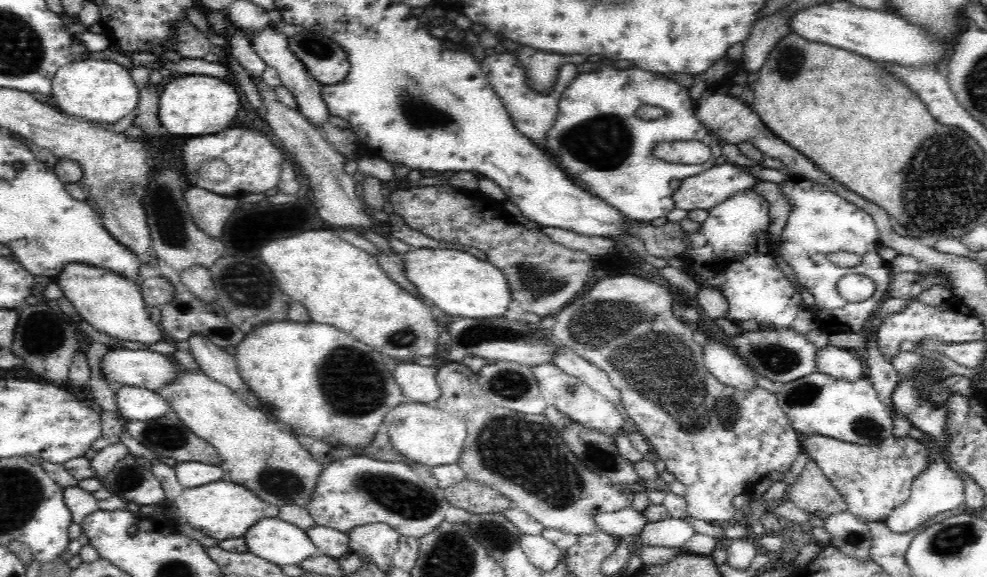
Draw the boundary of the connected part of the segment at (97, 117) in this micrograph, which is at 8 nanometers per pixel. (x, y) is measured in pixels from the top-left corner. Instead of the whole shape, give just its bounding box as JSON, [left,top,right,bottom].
[51,58,139,126]

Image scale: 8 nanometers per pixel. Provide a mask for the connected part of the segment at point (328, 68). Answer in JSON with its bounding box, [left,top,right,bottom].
[288,30,347,87]

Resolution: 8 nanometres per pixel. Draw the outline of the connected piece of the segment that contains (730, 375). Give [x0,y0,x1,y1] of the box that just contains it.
[703,338,756,388]

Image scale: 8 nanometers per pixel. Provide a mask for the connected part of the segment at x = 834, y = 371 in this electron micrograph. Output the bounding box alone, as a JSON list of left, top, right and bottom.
[816,345,864,382]

